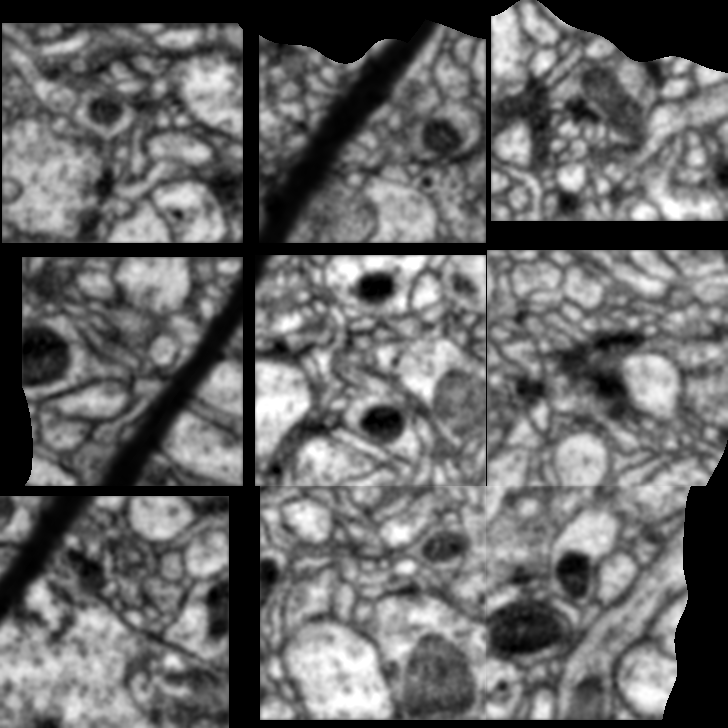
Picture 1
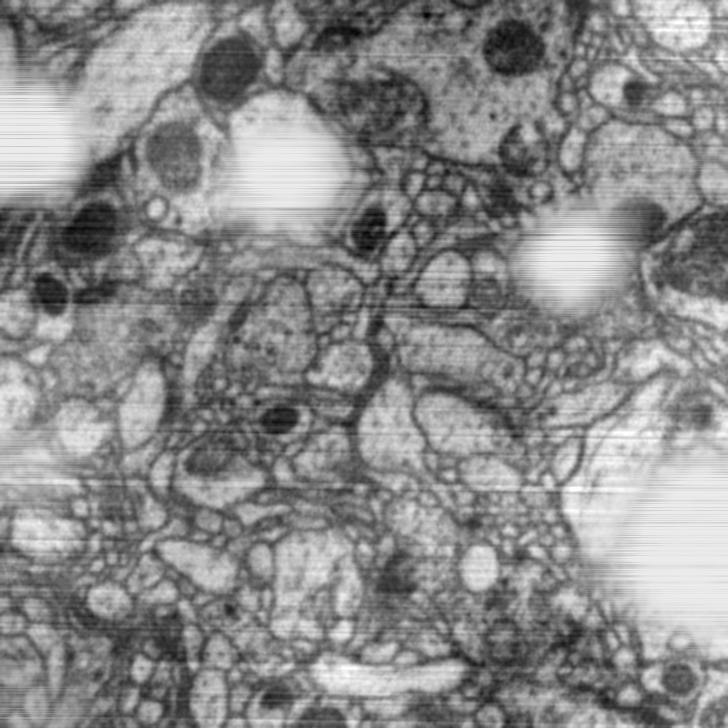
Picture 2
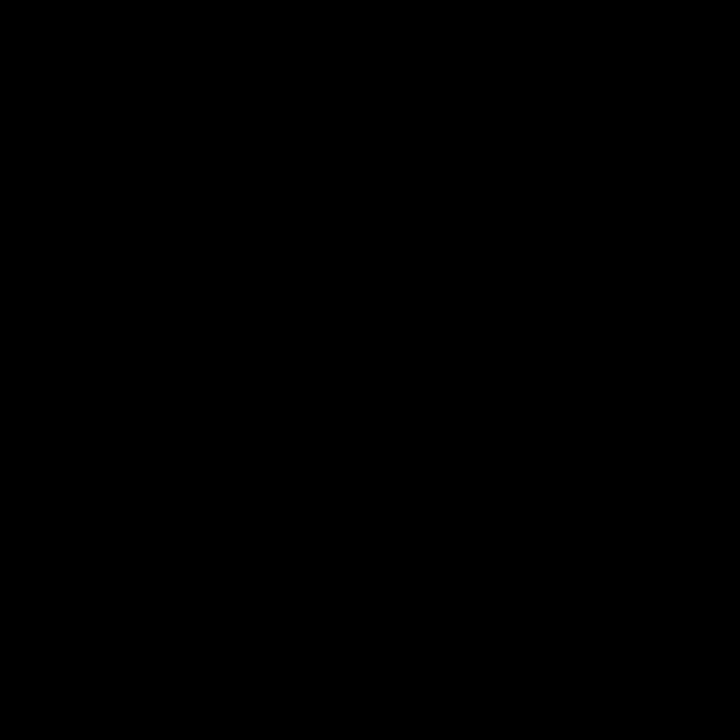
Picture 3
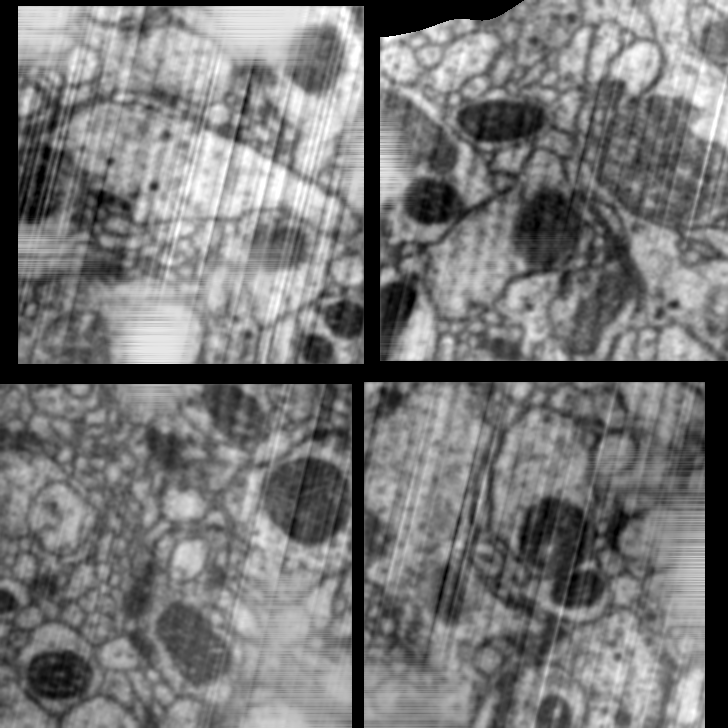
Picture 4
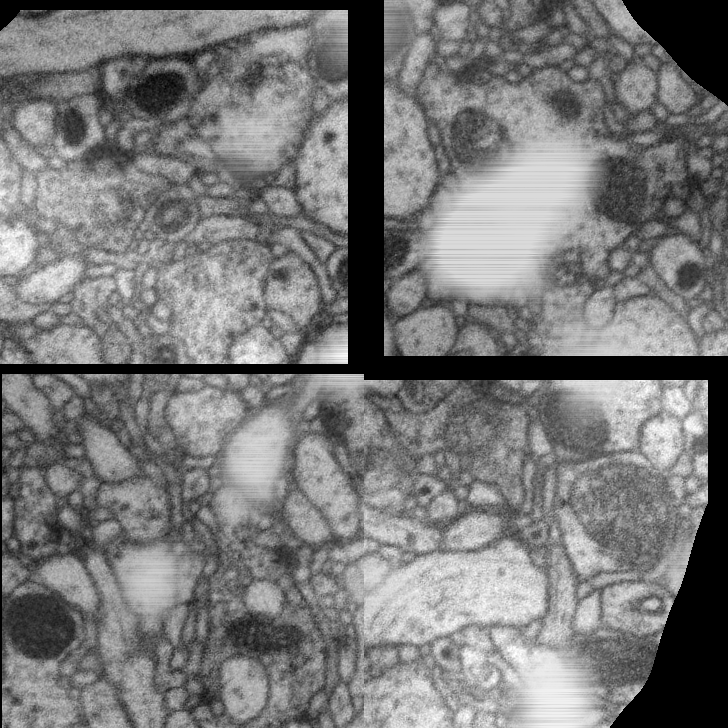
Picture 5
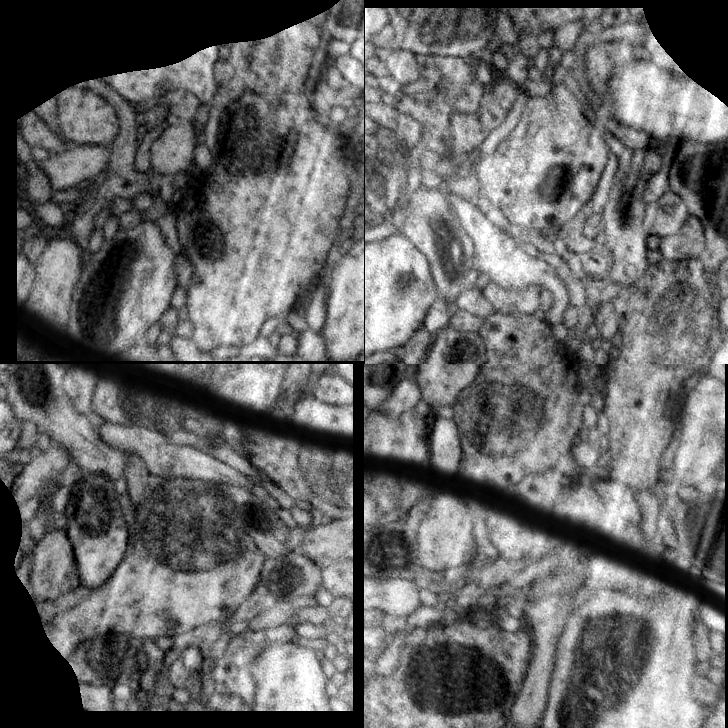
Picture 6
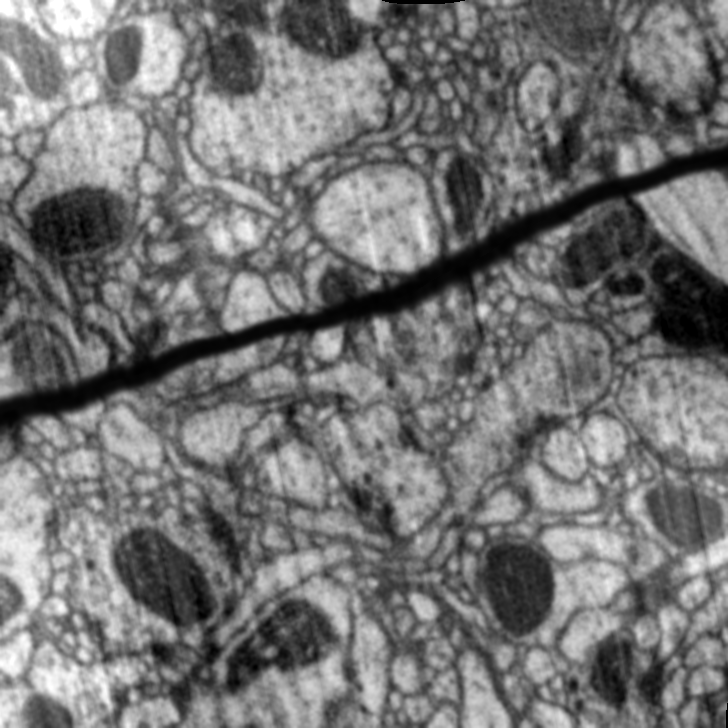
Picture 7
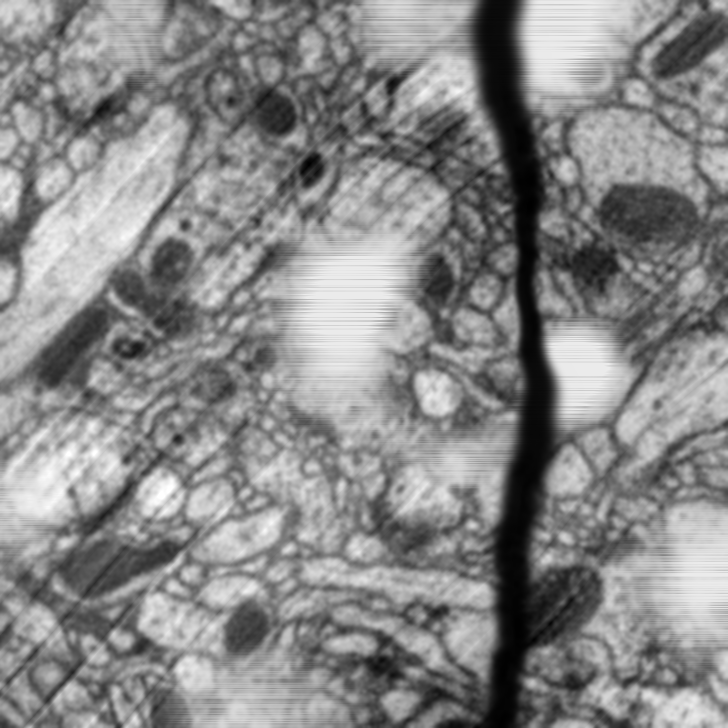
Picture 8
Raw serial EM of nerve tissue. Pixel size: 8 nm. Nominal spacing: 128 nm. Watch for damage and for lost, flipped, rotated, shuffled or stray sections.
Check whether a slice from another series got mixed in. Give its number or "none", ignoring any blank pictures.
none

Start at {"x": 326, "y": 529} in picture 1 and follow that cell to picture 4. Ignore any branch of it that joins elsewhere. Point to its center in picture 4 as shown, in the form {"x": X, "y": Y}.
{"x": 650, "y": 542}

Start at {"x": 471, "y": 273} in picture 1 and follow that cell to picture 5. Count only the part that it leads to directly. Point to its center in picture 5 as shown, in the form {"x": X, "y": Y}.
{"x": 20, "y": 396}

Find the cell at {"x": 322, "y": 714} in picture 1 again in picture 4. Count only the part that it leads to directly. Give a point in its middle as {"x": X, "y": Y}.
{"x": 544, "y": 488}

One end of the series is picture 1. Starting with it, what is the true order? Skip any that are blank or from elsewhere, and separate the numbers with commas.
1, 2, 5, 8, 7, 6, 4

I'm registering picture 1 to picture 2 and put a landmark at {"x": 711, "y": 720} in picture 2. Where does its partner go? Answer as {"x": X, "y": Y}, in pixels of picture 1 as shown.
{"x": 66, "y": 53}

